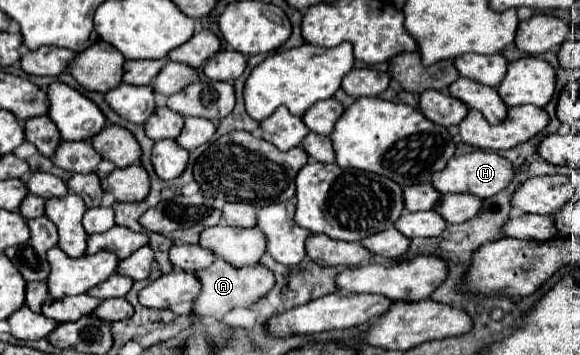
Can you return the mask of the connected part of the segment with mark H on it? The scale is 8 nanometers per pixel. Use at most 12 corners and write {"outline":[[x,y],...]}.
{"outline":[[498,152],[454,156],[432,176],[438,192],[490,198],[514,178]]}

